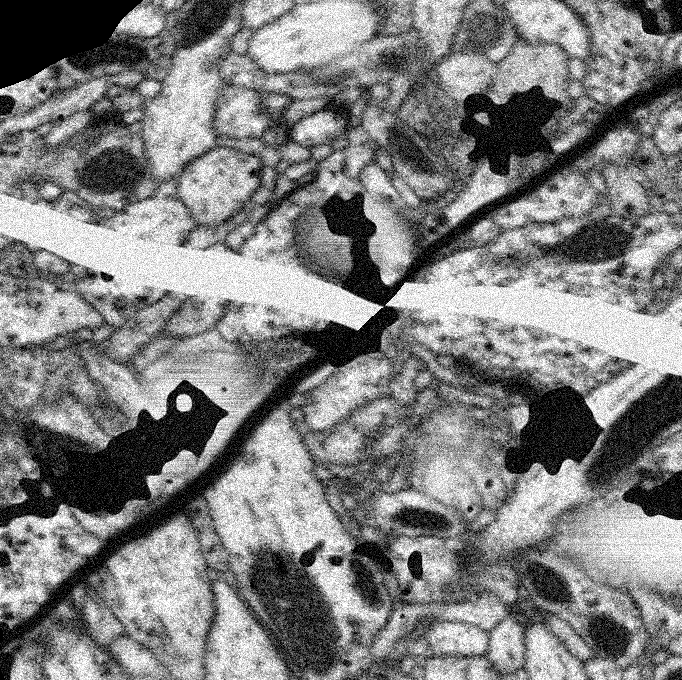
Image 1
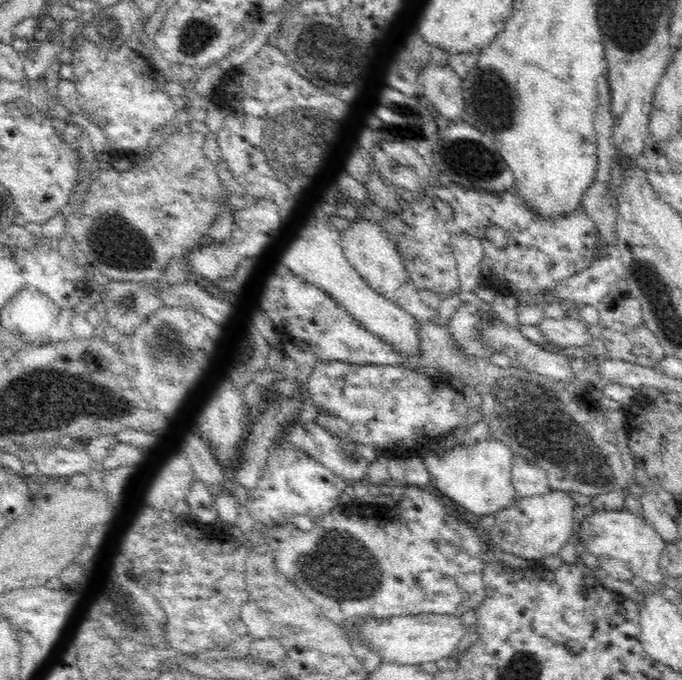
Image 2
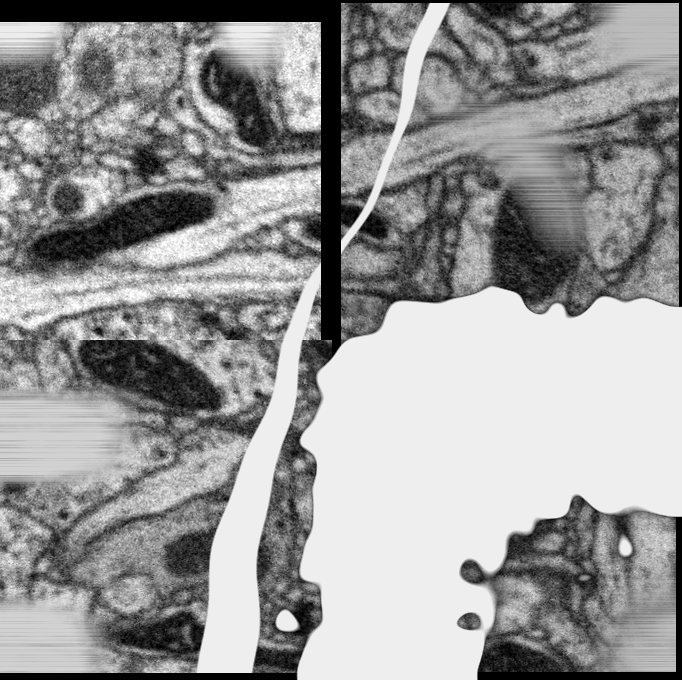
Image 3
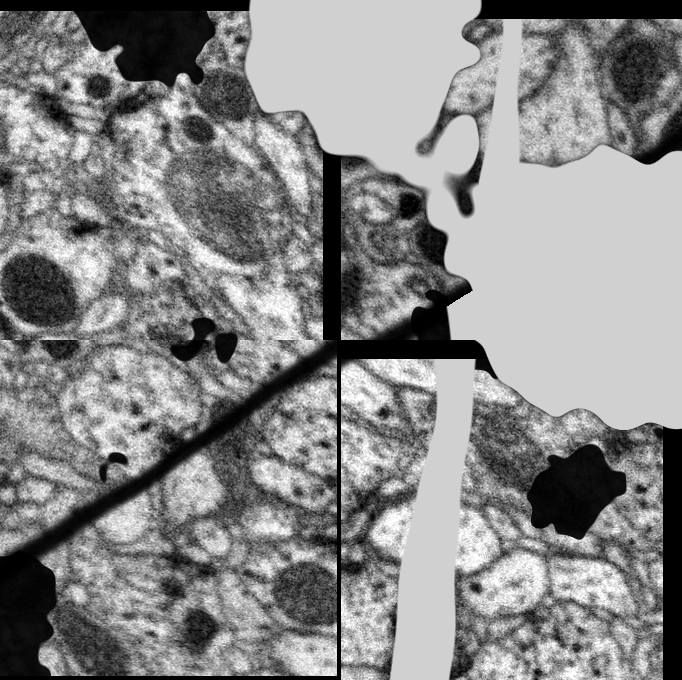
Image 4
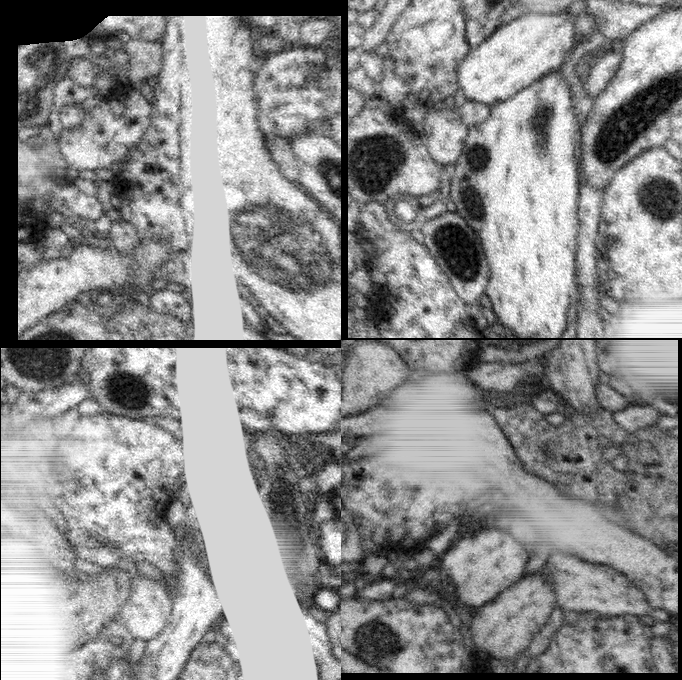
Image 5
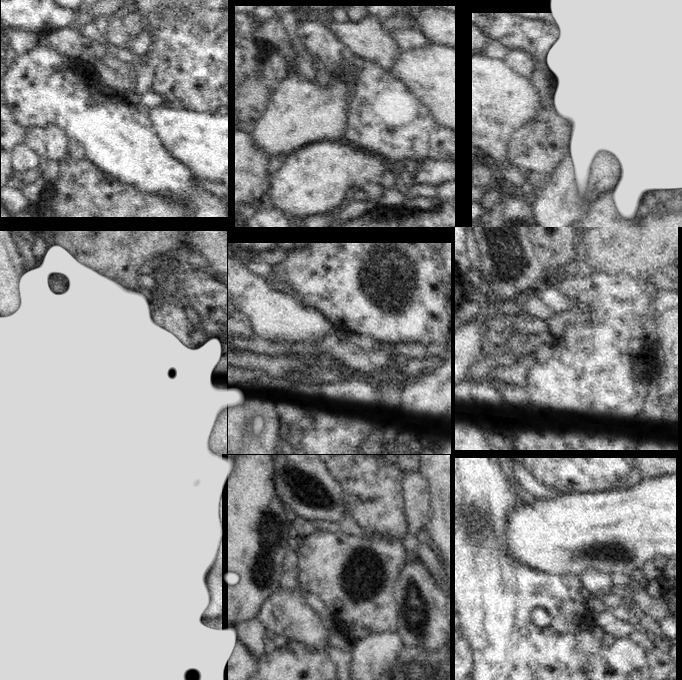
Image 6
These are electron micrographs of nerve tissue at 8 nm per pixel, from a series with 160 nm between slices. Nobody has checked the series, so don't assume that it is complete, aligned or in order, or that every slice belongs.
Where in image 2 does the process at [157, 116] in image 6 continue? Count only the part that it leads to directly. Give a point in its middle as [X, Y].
[629, 537]

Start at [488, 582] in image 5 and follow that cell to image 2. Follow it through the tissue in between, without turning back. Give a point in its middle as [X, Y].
[477, 476]

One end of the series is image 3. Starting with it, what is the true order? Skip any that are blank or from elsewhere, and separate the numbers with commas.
3, 1, 6, 5, 4, 2

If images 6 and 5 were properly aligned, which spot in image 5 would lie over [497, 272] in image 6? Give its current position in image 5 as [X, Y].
[288, 524]

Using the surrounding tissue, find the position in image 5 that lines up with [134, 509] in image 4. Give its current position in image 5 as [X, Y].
[160, 609]

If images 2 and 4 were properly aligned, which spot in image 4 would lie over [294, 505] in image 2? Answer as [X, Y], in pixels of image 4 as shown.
[268, 540]

